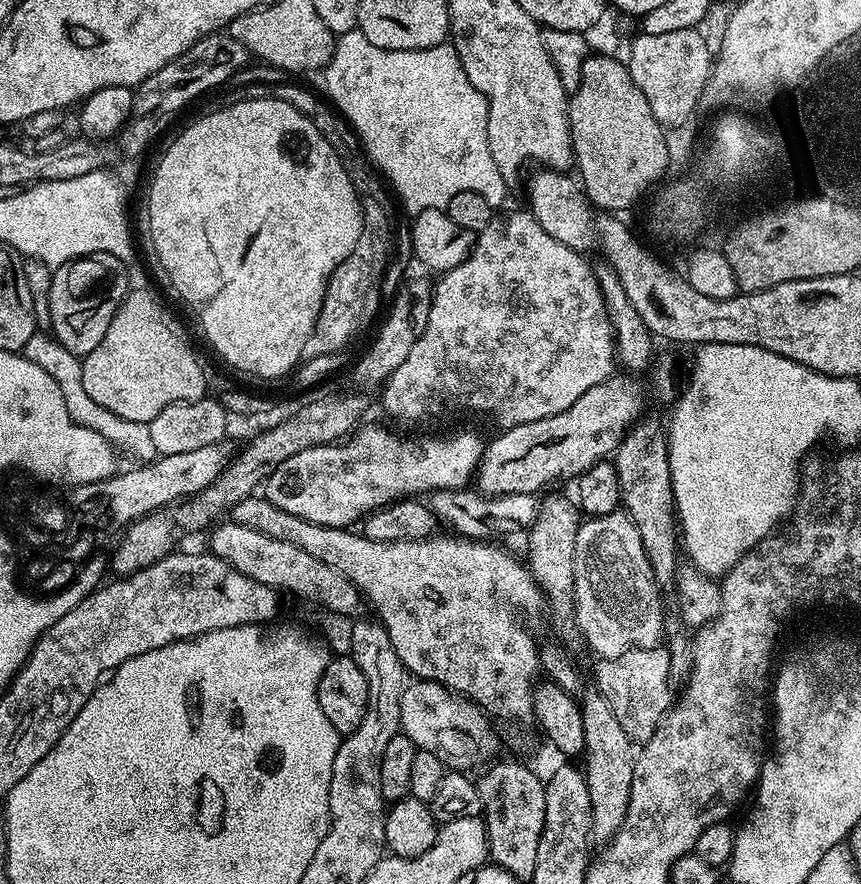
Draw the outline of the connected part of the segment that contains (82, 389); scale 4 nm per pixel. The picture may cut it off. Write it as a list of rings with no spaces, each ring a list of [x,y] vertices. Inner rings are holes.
[[[37,331],[31,336],[29,342],[24,347],[22,353],[28,360],[35,365],[42,367],[55,381],[59,382],[59,389],[65,399],[66,410],[70,413],[70,418],[74,419],[80,426],[86,426],[99,432],[107,438],[121,453],[128,452],[140,462],[150,462],[157,456],[154,441],[151,440],[150,428],[148,424],[131,422],[130,419],[119,418],[113,411],[106,410],[91,398],[86,391],[86,386],[82,385],[82,364],[83,361],[72,351],[62,347],[55,337],[43,331]]]

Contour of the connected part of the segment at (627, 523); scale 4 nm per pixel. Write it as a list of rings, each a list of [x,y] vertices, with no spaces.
[[[620,510],[603,519],[589,519],[581,527],[578,540],[581,545],[588,544],[588,548],[580,546],[576,550],[574,624],[578,632],[580,628],[585,642],[597,652],[600,660],[617,660],[619,656],[626,654],[626,650],[657,647],[665,635],[666,612],[663,612],[664,604],[660,601],[662,591],[656,584],[650,562],[647,560],[642,537],[627,512]]]

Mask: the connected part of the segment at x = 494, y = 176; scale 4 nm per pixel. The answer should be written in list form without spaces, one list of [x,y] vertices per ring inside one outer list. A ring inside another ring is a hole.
[[[359,29],[346,31],[337,37],[335,52],[331,61],[323,69],[324,86],[329,96],[328,99],[335,109],[347,120],[348,124],[358,135],[361,145],[368,160],[381,172],[394,191],[400,195],[400,200],[409,208],[412,214],[431,208],[447,209],[450,198],[454,194],[463,192],[473,192],[482,194],[486,202],[493,206],[500,206],[504,200],[504,195],[510,192],[509,185],[504,183],[502,174],[498,174],[498,166],[494,166],[494,158],[490,158],[490,142],[488,141],[488,99],[479,92],[466,78],[466,70],[462,70],[462,62],[456,57],[456,50],[451,43],[445,42],[433,48],[423,48],[422,50],[386,50],[384,47],[376,46],[370,42],[366,34],[362,34]]]

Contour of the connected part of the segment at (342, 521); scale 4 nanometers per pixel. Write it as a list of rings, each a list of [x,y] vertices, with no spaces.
[[[363,428],[353,431],[343,443],[314,446],[286,458],[268,476],[263,495],[286,514],[298,514],[306,522],[348,528],[365,514],[418,490],[431,494],[444,488],[467,489],[486,447],[485,441],[476,436],[420,440],[415,444],[412,440],[399,440],[384,428]]]

